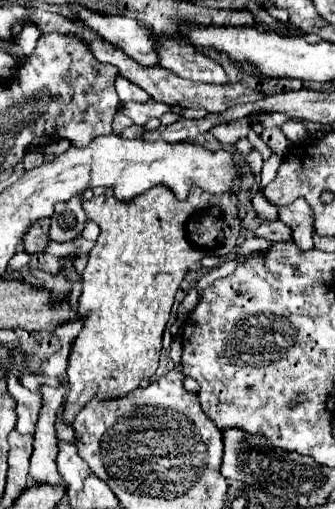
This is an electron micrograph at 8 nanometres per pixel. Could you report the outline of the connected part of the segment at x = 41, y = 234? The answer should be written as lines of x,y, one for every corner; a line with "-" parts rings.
44,219
30,227
30,231
26,233
26,237
22,241
26,253
42,253
48,247
48,243
50,243
48,241
48,221
50,219

